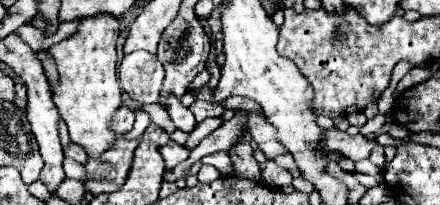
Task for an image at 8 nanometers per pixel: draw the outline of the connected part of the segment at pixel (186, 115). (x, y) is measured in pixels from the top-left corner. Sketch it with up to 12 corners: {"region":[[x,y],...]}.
{"region":[[177,97],[165,101],[165,109],[177,129],[193,131],[195,117]]}

